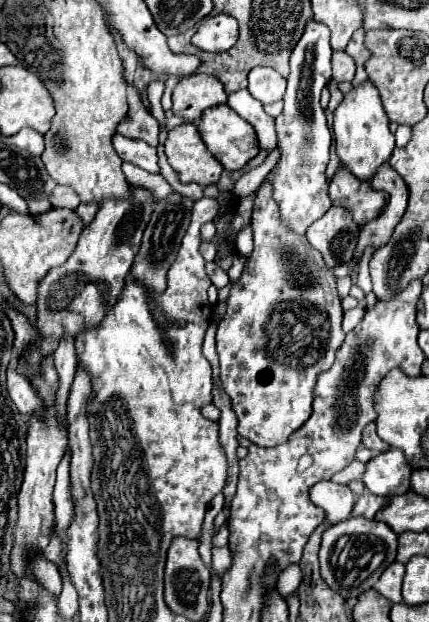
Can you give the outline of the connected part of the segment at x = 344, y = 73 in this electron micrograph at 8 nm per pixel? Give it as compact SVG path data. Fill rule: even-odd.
M334 50L332 68L334 68L334 74L332 74L334 80L352 80L354 72L356 72L356 64L346 54L346 50Z

